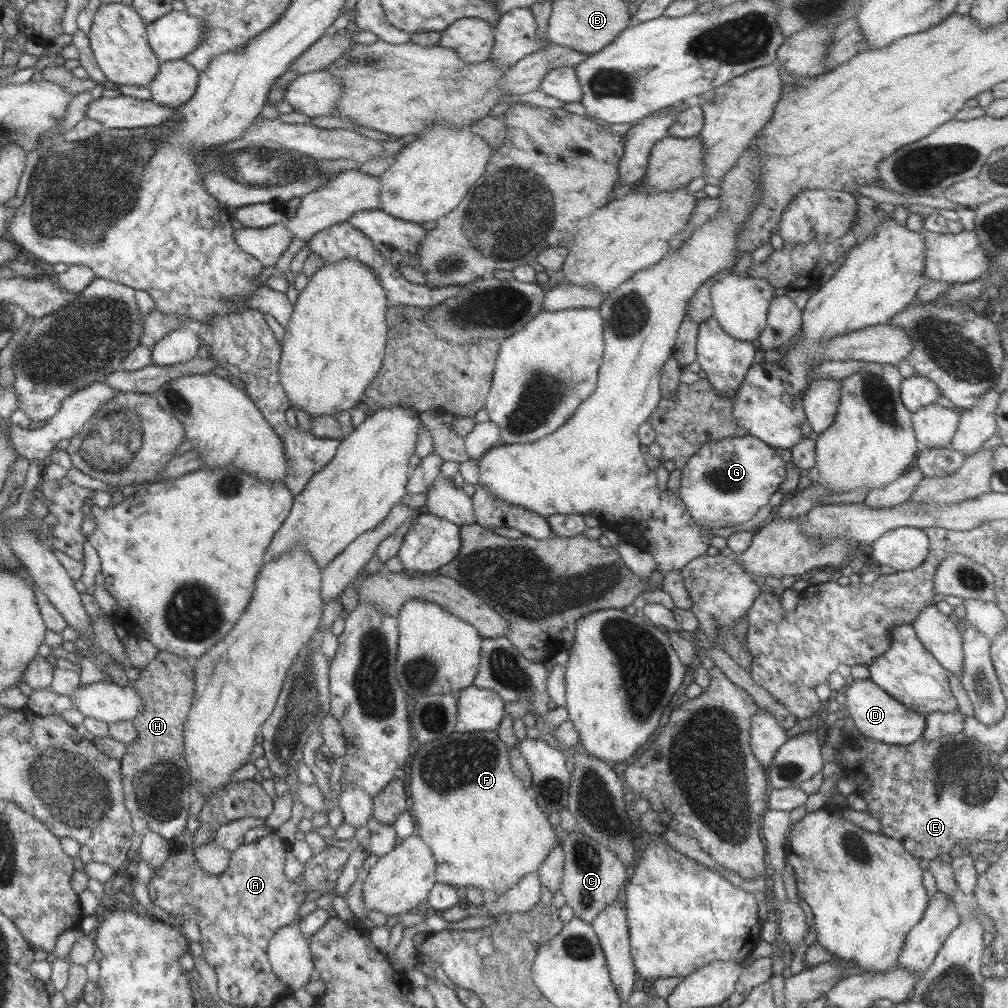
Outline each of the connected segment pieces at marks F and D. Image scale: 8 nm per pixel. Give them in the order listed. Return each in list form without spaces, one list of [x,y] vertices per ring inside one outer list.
[[[496,731],[439,736],[418,745],[409,761],[408,811],[415,822],[415,834],[429,847],[435,859],[435,882],[456,889],[473,886],[482,890],[487,899],[495,898],[521,876],[537,871],[545,856],[557,845],[558,830],[551,827],[537,798],[511,771],[507,748]]]
[[[869,679],[854,680],[850,686],[845,686],[840,695],[839,711],[853,720],[853,726],[864,737],[883,744],[906,745],[922,736],[925,728],[924,715],[906,709]]]

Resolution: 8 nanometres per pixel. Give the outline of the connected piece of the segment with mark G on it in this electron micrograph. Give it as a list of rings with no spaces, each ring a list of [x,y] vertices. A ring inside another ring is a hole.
[[[747,434],[742,437],[709,441],[701,445],[687,459],[681,472],[677,496],[688,516],[697,525],[708,529],[720,529],[746,523],[759,508],[767,504],[768,499],[778,491],[779,484],[786,476],[785,461],[777,455],[775,448]]]

